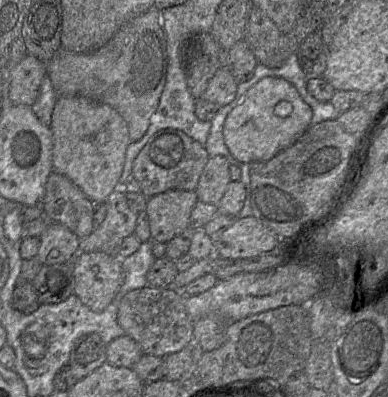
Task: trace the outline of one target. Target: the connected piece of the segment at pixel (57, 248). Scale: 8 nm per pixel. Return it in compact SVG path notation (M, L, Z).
M48 223L39 241L36 258L42 265L65 264L79 253L80 239L69 229L57 223Z

